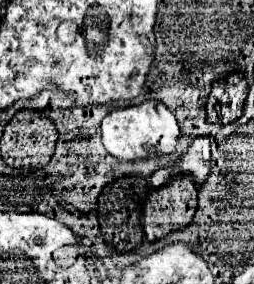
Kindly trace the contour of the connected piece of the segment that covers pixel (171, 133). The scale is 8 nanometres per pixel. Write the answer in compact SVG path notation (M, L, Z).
M145 100L135 106L115 108L101 122L103 146L109 154L119 160L139 160L149 158L153 154L169 154L175 150L177 138L181 136L179 124L171 110L159 100Z

